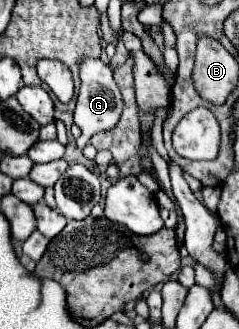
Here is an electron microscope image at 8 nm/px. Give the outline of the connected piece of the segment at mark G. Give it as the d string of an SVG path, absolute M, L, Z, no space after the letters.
M82 59L80 79L82 79L82 87L80 87L76 109L74 109L74 123L82 129L82 135L76 139L78 149L84 149L84 145L88 145L88 141L94 133L114 129L114 125L120 119L124 101L122 101L118 85L112 77L112 69L108 65L104 65L100 59Z

